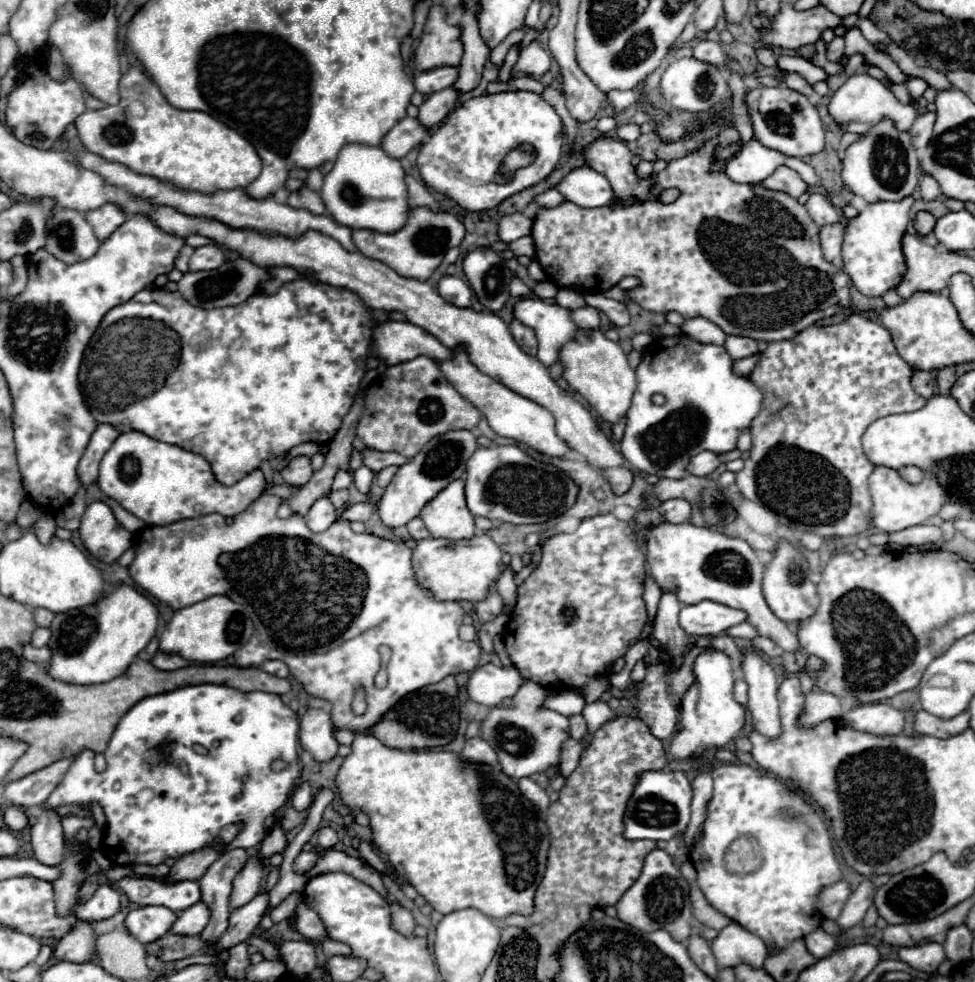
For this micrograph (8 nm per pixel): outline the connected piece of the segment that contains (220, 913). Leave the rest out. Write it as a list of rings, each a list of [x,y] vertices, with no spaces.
[[[232,849],[228,853],[222,853],[210,865],[206,875],[198,881],[202,891],[202,901],[208,905],[212,913],[206,929],[202,931],[202,939],[206,939],[208,945],[216,943],[218,937],[228,929],[228,917],[230,917],[228,897],[232,891],[232,881],[246,863],[248,863],[246,849]]]

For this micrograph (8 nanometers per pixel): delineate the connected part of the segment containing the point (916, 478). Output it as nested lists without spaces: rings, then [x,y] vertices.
[[[908,466],[898,471],[900,476],[909,483],[916,484],[921,481],[922,471],[914,466]]]

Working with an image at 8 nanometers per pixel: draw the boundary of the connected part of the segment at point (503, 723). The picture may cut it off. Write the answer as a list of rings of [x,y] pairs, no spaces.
[[[524,681],[524,685],[518,689],[512,709],[506,707],[494,707],[488,711],[486,719],[482,721],[480,737],[484,737],[492,747],[496,747],[502,771],[508,777],[522,779],[530,777],[534,773],[542,773],[550,767],[556,767],[560,763],[560,751],[564,741],[570,737],[568,729],[568,717],[544,709],[542,703],[546,698],[546,693],[542,685]]]

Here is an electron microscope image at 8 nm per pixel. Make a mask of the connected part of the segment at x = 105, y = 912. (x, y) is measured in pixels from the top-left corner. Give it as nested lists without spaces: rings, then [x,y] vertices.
[[[100,883],[96,893],[88,899],[76,901],[76,915],[84,921],[100,921],[112,917],[120,909],[120,893],[114,891],[108,883]]]

